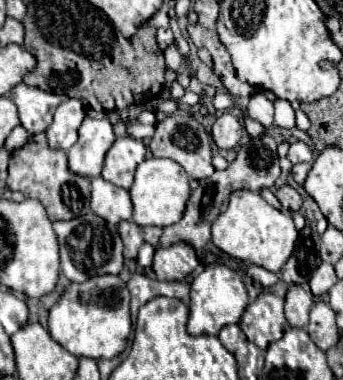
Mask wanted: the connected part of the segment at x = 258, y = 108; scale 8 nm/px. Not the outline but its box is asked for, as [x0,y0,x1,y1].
[247,93,273,127]

